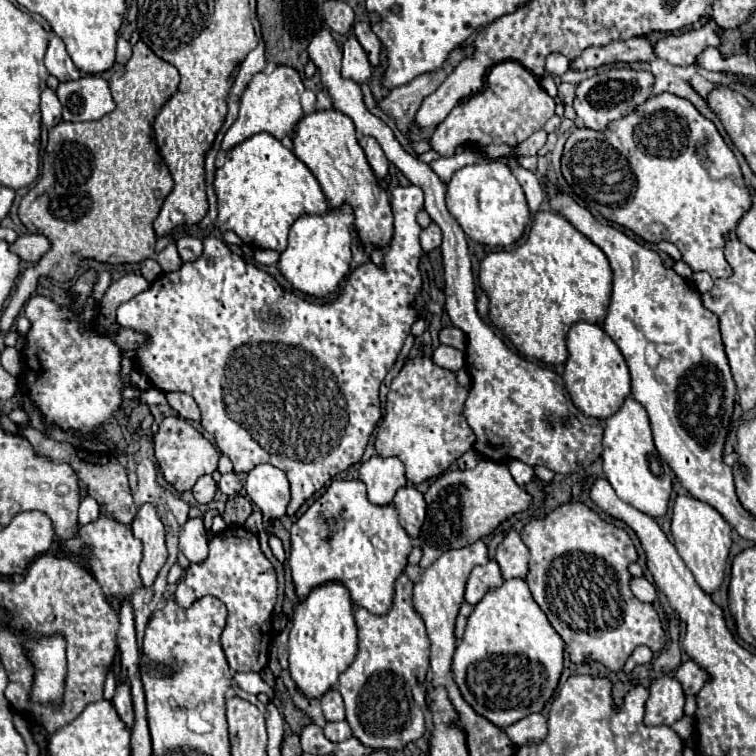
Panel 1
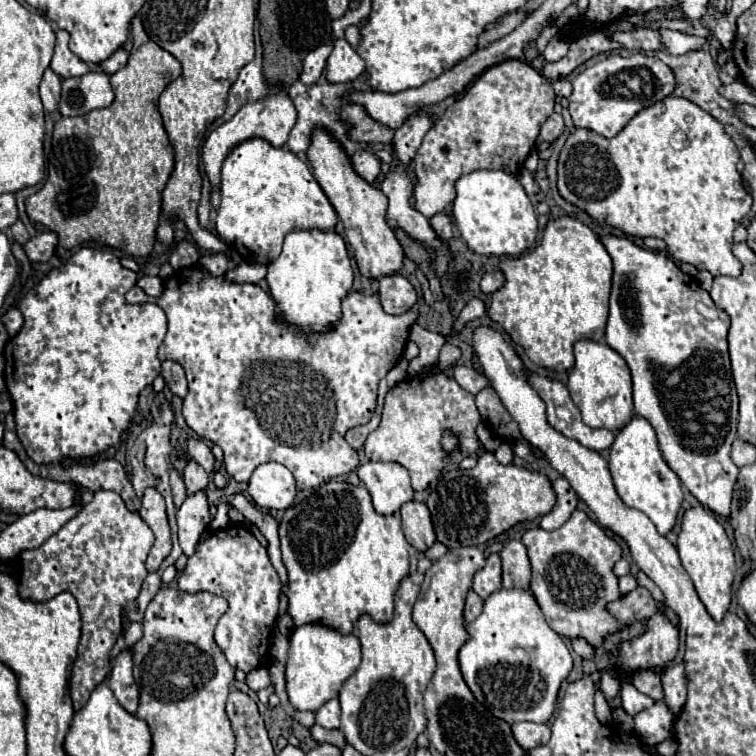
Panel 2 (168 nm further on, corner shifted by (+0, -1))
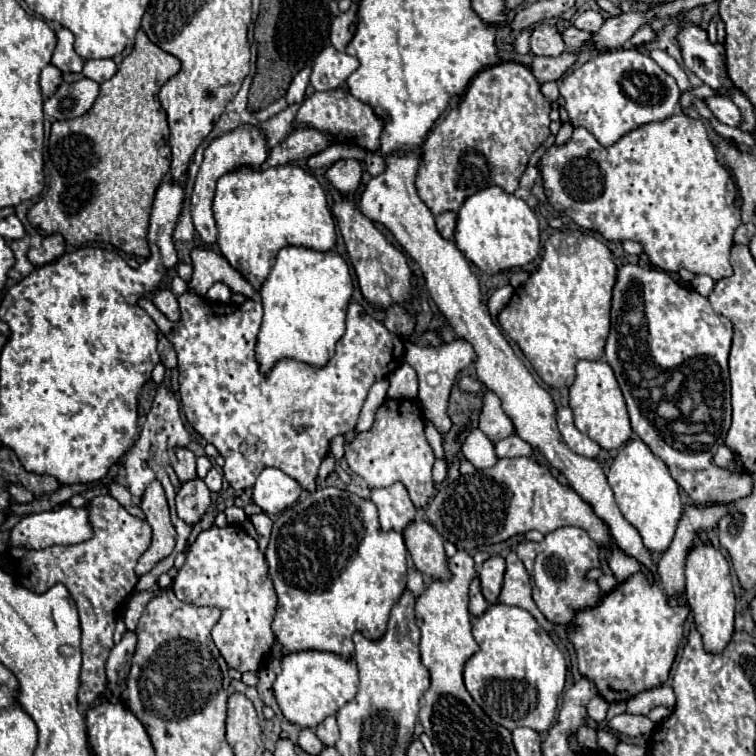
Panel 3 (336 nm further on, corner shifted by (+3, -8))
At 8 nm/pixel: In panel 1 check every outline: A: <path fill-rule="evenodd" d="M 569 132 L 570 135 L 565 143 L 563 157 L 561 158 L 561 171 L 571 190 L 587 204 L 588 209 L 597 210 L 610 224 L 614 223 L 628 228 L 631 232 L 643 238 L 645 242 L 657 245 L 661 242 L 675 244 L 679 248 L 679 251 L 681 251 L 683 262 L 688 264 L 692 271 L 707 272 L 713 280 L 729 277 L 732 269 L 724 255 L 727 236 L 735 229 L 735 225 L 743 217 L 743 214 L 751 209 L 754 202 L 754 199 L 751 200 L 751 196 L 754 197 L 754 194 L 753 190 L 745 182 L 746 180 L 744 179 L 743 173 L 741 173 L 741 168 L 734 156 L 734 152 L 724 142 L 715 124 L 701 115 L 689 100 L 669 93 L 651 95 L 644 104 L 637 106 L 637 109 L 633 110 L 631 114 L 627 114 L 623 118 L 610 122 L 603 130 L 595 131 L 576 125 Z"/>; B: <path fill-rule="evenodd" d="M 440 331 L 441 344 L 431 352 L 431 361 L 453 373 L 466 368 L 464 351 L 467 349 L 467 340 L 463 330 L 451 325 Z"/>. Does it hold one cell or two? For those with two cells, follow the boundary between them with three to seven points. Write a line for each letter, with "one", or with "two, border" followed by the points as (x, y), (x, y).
A: one
B: two, border (441, 344), (452, 345), (463, 351)

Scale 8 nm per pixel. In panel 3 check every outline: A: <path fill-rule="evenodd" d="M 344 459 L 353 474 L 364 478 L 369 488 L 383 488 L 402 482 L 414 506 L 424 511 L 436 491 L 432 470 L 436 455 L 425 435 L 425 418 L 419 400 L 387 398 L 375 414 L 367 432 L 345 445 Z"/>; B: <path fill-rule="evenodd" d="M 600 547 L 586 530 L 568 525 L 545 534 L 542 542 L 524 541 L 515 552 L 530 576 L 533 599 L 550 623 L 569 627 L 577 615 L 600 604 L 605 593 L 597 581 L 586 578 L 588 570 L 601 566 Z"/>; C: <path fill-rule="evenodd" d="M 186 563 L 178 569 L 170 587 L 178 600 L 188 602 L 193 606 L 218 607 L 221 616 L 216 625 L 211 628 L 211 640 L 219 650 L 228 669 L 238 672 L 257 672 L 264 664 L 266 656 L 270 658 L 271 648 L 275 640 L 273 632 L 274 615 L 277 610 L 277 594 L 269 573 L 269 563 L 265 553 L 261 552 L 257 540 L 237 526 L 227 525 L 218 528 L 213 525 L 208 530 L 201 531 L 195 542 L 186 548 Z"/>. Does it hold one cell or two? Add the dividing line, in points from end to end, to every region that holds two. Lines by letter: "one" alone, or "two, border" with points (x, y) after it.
A: one
B: one
C: one

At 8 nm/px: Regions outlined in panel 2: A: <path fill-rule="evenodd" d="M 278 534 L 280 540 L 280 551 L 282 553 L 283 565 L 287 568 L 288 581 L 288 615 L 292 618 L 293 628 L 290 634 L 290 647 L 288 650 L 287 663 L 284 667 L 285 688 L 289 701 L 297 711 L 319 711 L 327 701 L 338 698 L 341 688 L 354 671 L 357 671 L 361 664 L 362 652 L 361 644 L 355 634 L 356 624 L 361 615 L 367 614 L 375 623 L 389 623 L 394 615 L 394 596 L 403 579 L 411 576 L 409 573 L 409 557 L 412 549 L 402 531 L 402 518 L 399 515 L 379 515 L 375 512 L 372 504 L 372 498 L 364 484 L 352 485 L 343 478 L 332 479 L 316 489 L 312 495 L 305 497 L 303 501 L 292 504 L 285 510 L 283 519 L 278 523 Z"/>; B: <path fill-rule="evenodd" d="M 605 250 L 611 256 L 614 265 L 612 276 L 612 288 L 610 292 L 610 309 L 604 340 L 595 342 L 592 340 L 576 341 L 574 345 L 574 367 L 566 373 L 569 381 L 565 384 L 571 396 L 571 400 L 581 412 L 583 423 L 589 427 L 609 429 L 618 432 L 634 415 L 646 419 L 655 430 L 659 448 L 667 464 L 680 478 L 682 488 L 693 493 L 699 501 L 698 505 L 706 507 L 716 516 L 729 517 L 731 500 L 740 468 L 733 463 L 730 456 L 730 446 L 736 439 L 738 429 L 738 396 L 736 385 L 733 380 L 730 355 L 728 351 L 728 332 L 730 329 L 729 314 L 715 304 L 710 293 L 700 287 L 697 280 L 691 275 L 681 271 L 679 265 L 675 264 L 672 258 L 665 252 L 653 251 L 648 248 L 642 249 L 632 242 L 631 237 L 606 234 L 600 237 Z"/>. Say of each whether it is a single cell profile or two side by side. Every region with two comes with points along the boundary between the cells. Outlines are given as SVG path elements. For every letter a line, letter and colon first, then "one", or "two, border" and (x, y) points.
A: two, border (294, 628), (302, 624), (319, 622), (338, 630), (342, 634), (354, 633)
B: two, border (603, 341), (628, 366), (634, 414)

